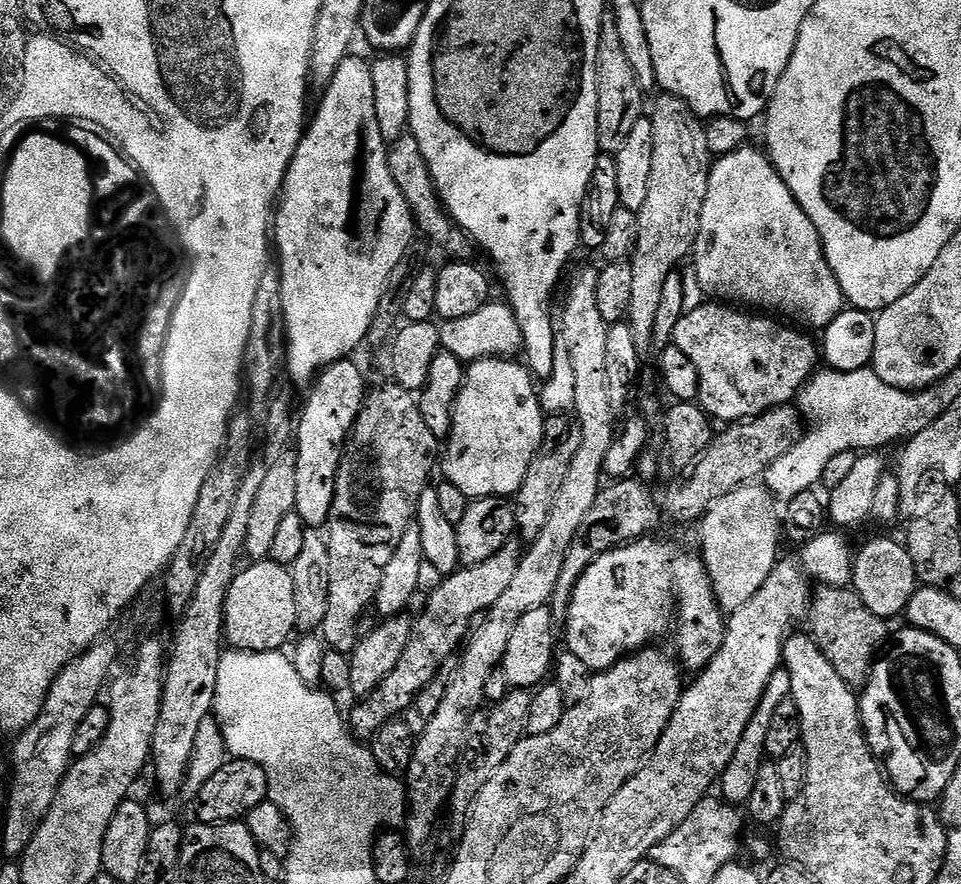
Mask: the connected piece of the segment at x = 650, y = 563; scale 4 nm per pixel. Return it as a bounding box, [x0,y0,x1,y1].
[562,538,726,674]

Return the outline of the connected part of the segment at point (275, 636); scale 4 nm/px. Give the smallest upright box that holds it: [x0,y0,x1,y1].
[224,559,296,652]

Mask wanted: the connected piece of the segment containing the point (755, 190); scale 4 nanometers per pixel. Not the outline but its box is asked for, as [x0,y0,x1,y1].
[694,146,845,330]

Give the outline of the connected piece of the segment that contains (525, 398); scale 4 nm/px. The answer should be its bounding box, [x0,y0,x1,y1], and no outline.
[443,358,546,501]

